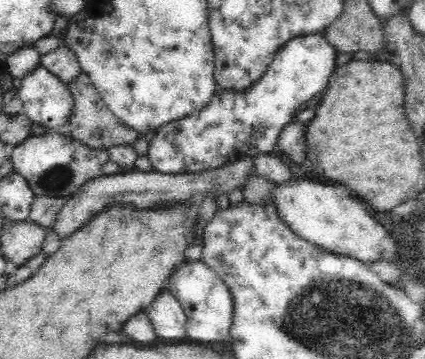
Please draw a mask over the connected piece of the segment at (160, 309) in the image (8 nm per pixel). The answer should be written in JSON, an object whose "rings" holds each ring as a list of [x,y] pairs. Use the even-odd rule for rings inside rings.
{"rings":[[[168,290],[161,291],[146,310],[157,338],[180,340],[186,338],[187,316],[177,297]]]}

